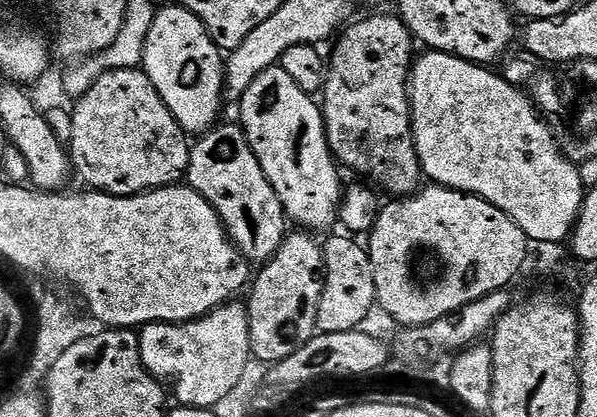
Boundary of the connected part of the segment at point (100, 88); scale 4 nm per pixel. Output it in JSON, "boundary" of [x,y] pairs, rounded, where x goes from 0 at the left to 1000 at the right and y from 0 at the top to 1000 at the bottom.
{"boundary":[[[240,165],[181,168],[171,182],[164,182],[161,199],[157,199],[136,235],[126,237],[122,254],[127,257],[121,264],[121,350],[117,348],[117,386],[124,400],[126,415],[129,420],[134,415],[136,432],[147,444],[142,448],[152,451],[161,460],[191,465],[196,475],[203,475],[204,470],[241,465],[246,456],[263,456],[273,446],[296,444],[296,439],[313,420],[315,372],[318,367],[317,324],[310,321],[307,307],[291,288],[285,259],[278,259],[271,230],[265,230],[265,221],[258,211],[251,182],[245,182]]]}

